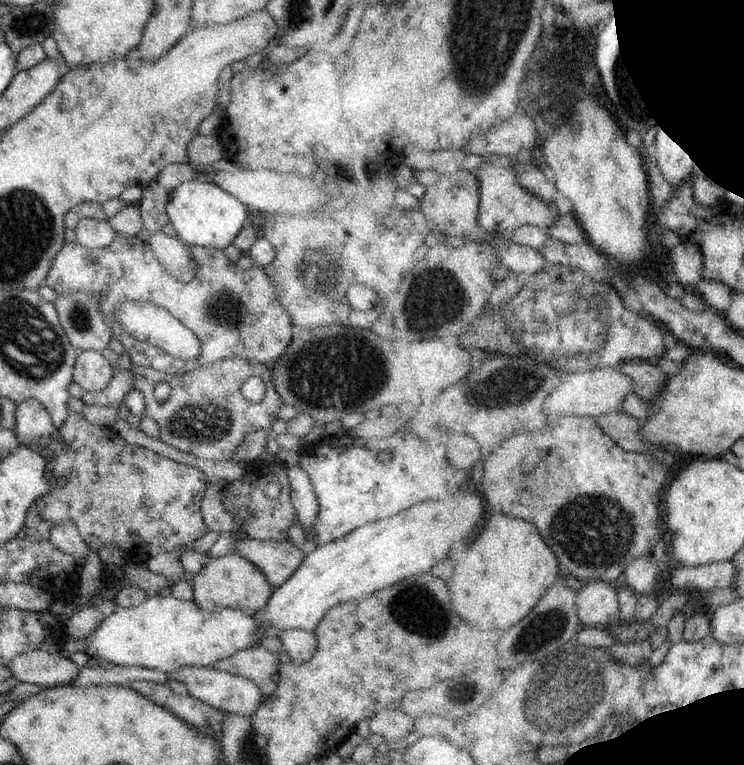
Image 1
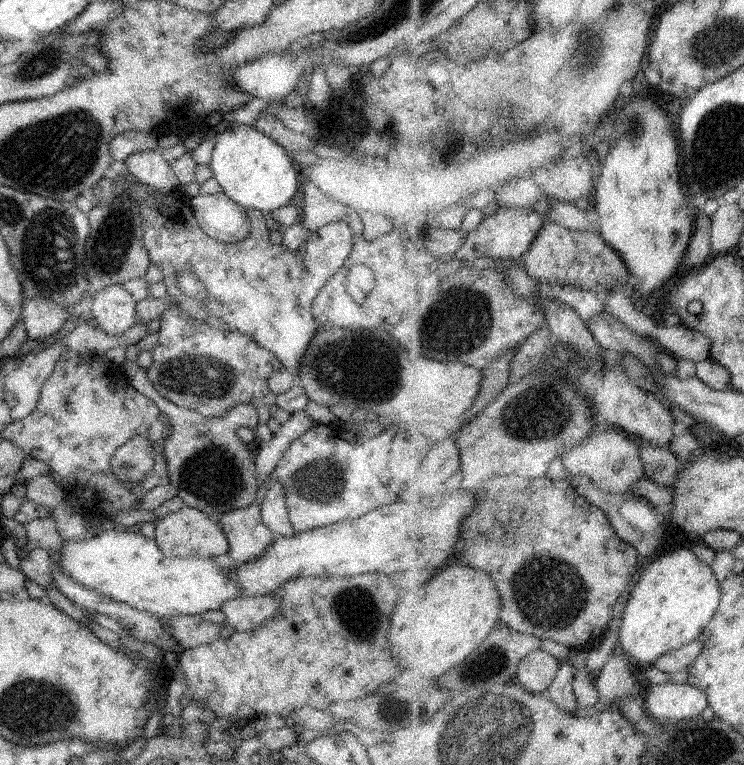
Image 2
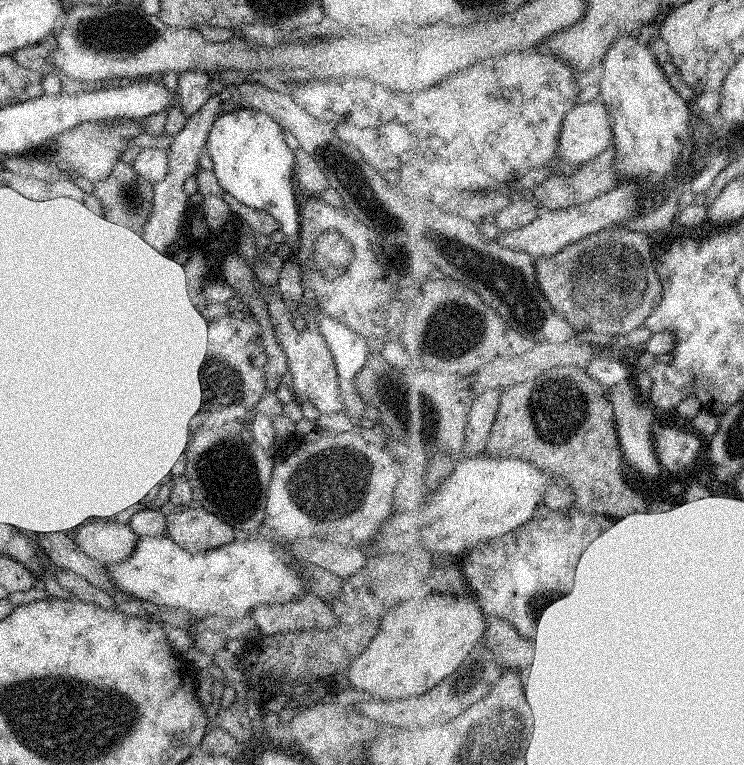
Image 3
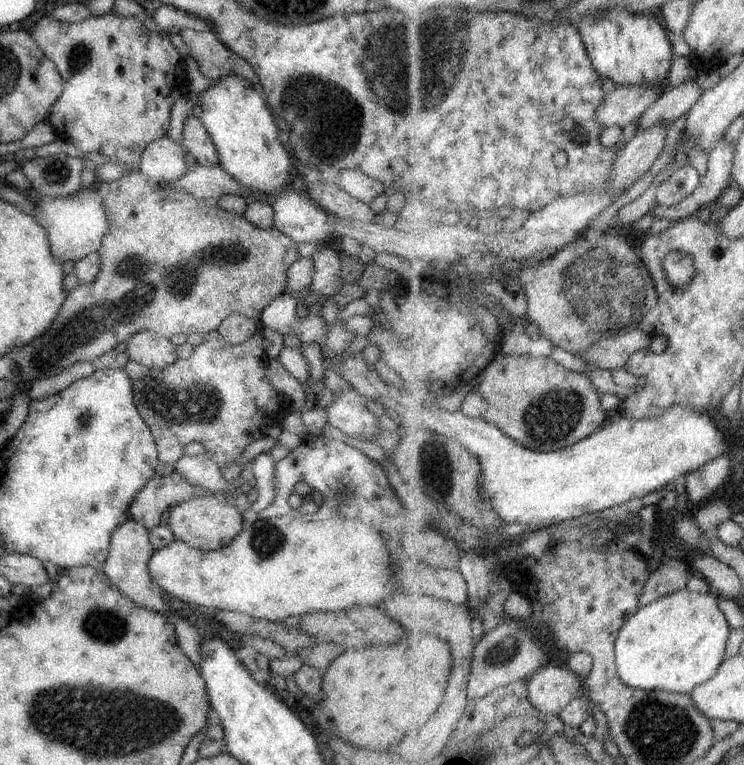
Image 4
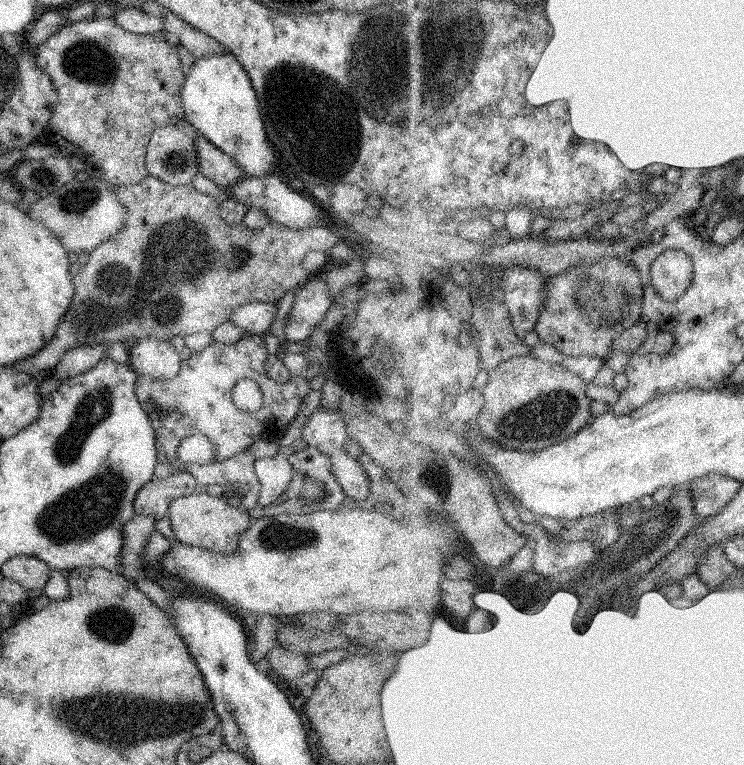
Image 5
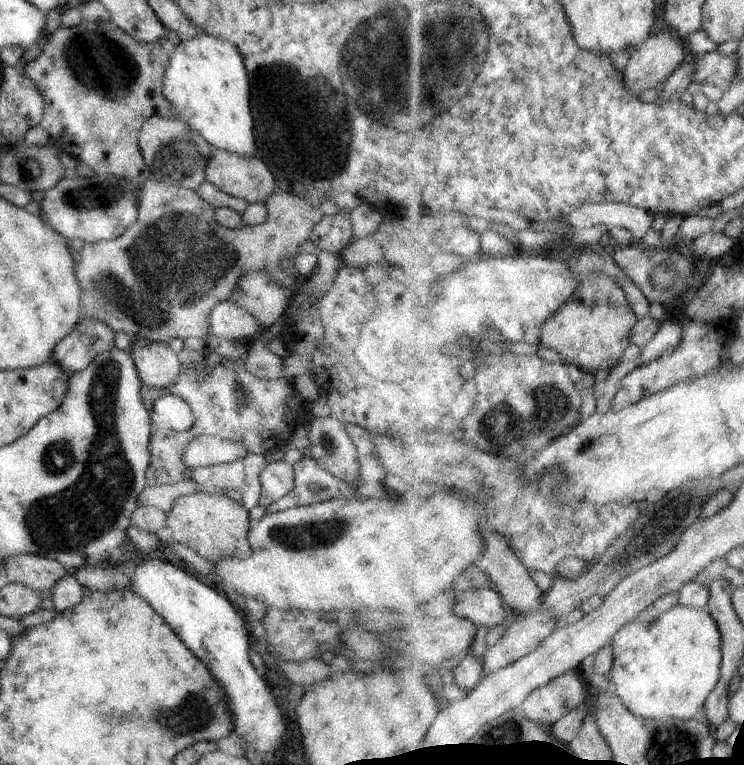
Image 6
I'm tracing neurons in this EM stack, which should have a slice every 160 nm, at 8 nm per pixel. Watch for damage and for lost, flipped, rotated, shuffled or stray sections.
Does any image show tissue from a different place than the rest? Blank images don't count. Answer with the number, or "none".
none

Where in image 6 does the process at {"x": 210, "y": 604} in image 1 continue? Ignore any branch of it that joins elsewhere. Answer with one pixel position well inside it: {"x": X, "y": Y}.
{"x": 217, "y": 528}

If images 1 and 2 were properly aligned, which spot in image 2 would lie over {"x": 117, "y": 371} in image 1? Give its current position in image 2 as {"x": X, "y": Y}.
{"x": 128, "y": 306}

